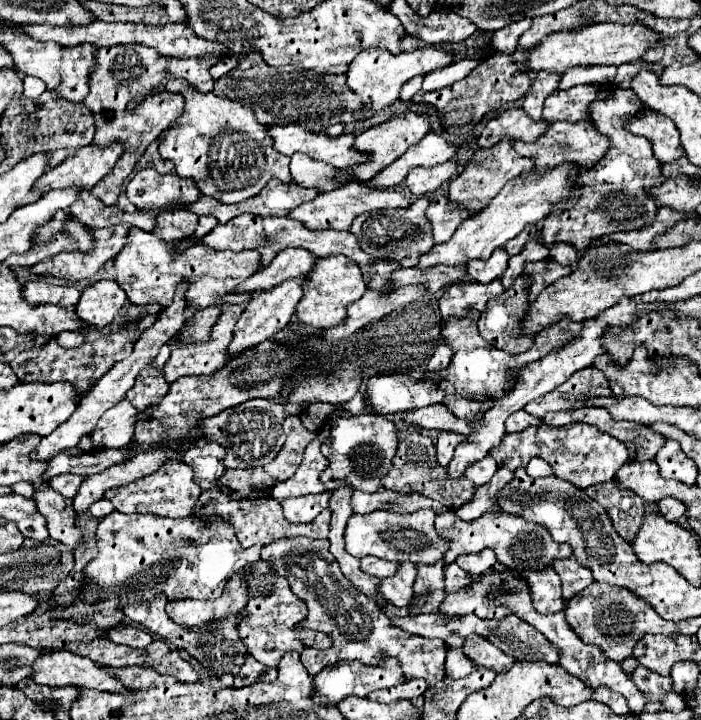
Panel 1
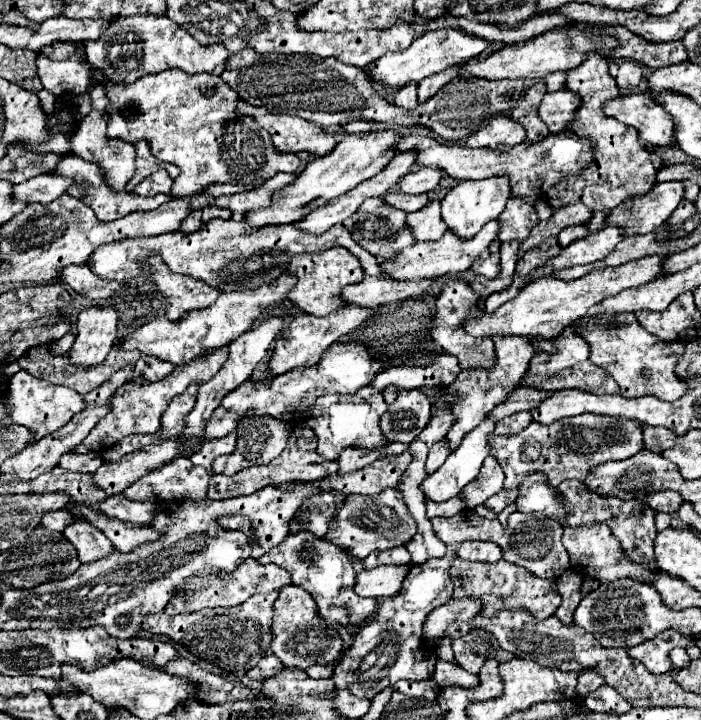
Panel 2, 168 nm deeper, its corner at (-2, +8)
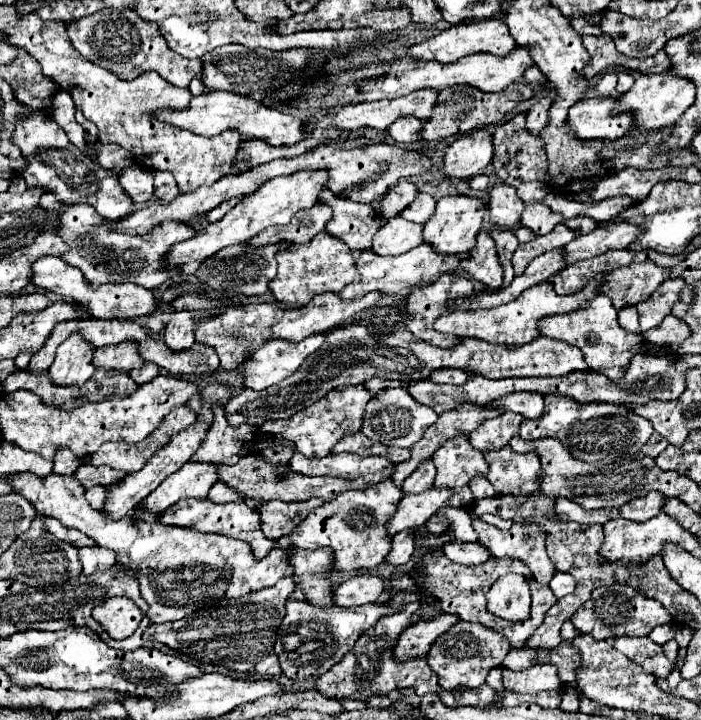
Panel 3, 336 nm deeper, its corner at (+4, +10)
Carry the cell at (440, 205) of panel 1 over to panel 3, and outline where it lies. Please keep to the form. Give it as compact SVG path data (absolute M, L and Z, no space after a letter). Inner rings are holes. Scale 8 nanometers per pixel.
M396 216L374 234L372 252L380 256L398 256L418 244L422 244L422 226Z

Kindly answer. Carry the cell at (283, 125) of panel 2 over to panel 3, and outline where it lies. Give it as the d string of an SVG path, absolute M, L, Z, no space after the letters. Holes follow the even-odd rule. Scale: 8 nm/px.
M204 92L190 100L188 108L184 110L154 110L152 116L156 116L160 122L172 124L176 128L202 134L202 136L216 136L222 130L238 130L242 136L256 136L272 146L290 146L304 138L302 120L282 114L276 108L268 108L262 102L256 102L252 98L240 96L240 94L226 94L226 92Z

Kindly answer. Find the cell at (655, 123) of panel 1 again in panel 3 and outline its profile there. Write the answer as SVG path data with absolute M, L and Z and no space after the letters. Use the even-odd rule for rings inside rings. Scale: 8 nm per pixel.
M584 98L568 110L568 128L578 140L616 140L630 132L632 114L612 116L616 100L612 98Z

